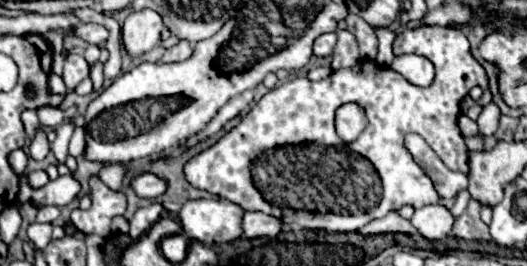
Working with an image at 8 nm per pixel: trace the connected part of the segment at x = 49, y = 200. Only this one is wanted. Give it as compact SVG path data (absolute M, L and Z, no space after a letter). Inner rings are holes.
M68 174L68 176L58 176L56 180L50 180L46 186L34 190L28 186L26 176L20 176L20 192L18 200L20 202L34 202L38 206L66 206L80 194L80 182Z

